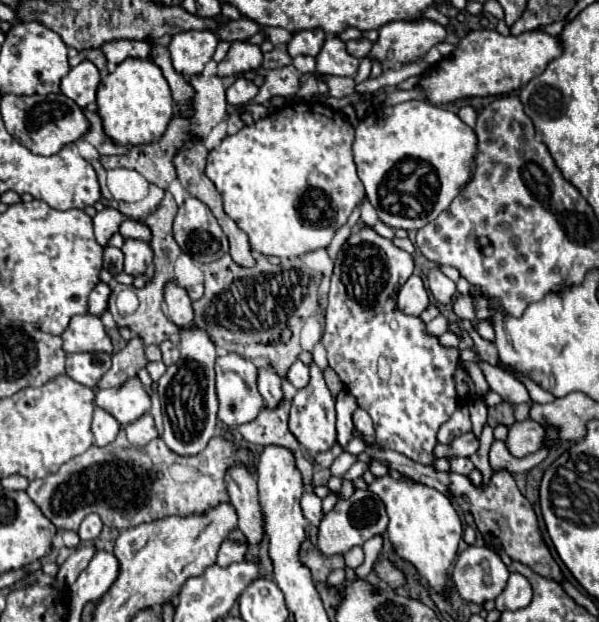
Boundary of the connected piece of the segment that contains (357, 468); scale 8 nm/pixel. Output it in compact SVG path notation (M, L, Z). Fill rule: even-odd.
M356 461L346 473L344 473L344 477L342 477L342 481L354 481L354 479L358 479L358 477L362 477L362 473L366 471L368 467L366 467L366 463L362 463L362 461Z

